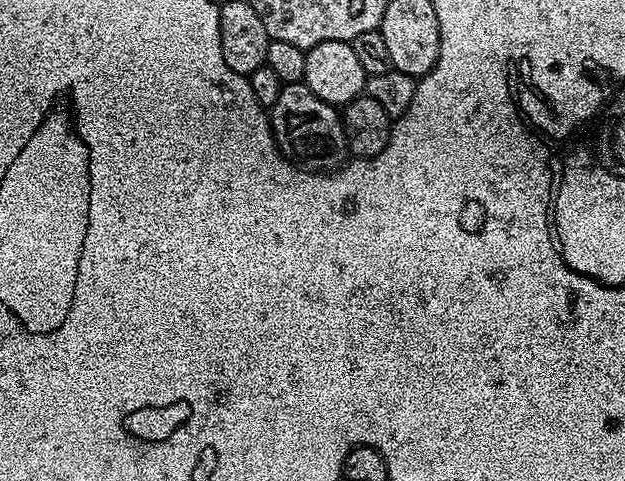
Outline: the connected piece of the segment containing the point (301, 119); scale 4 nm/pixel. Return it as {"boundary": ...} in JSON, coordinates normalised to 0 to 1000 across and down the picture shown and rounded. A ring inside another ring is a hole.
{"boundary":[[[486,170],[458,175],[446,187],[446,206],[430,233],[437,283],[451,324],[470,341],[502,358],[531,358],[550,343],[558,316],[549,241],[534,218],[517,212]]]}

